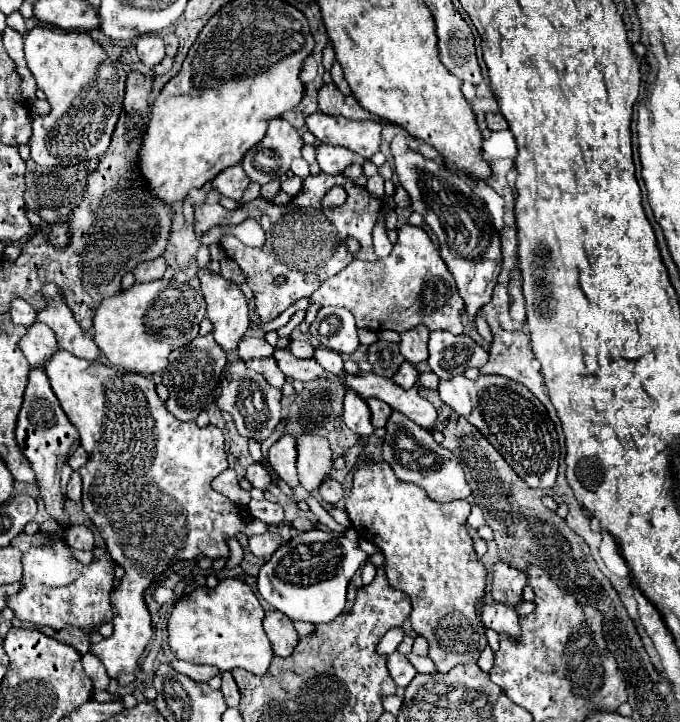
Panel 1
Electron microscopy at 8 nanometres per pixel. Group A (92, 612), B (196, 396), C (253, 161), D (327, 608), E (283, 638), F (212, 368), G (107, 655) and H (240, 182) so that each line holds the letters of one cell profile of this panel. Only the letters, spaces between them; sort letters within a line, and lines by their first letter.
A
B F
C
D
E
G
H

